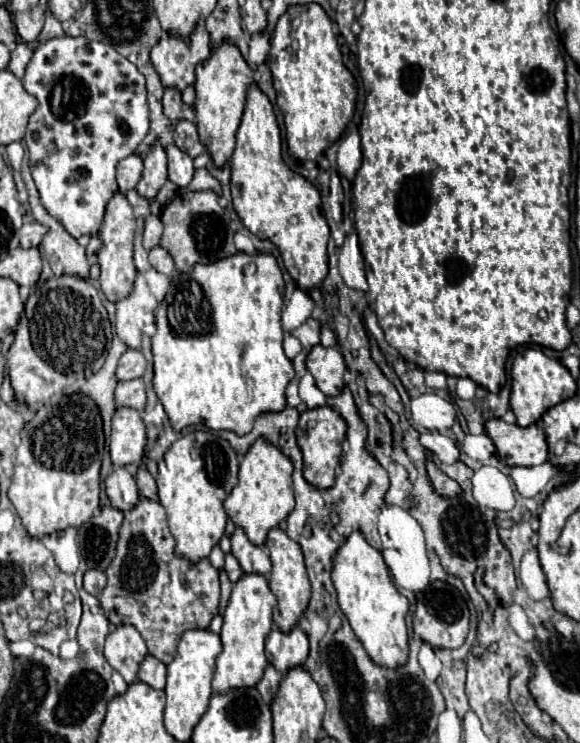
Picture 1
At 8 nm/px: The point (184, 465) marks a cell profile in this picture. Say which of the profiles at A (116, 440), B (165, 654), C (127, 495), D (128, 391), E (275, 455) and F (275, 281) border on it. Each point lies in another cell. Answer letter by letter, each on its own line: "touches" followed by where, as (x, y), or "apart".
A: apart
B: touches (174, 537)
C: apart
D: apart
E: touches (232, 489)
F: touches (211, 429)

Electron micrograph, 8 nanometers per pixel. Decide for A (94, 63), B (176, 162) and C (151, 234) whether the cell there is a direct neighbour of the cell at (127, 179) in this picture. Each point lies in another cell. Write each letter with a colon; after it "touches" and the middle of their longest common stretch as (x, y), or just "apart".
A: touches (115, 168)
B: apart
C: apart

